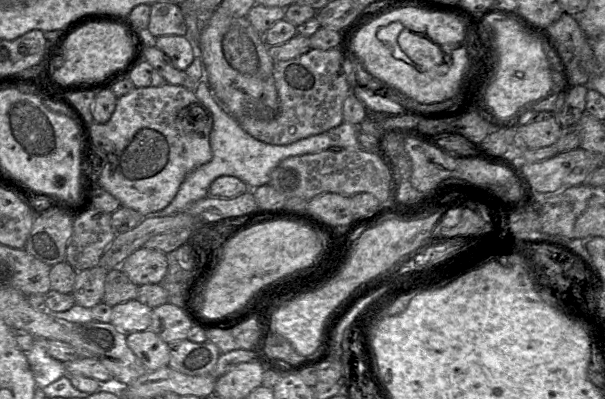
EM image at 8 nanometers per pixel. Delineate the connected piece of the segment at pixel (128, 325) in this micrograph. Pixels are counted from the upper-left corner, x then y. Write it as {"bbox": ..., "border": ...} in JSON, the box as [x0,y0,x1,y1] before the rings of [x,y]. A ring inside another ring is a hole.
{"bbox":[111,299,153,335],"border":[[[137,299],[129,300],[112,307],[111,324],[125,335],[145,331],[151,324],[152,311],[153,308]]]}

